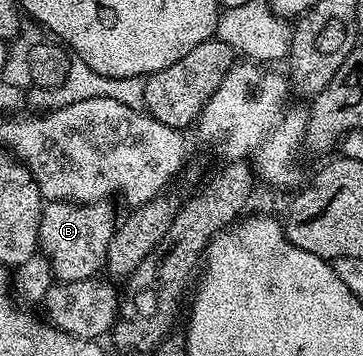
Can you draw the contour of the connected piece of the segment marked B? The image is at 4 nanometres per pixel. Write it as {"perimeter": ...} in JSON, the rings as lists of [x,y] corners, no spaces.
{"perimeter":[[[49,200],[42,209],[39,250],[50,262],[54,278],[59,283],[95,278],[106,264],[108,245],[113,236],[116,218],[109,200],[86,204],[71,204],[67,200]]]}

